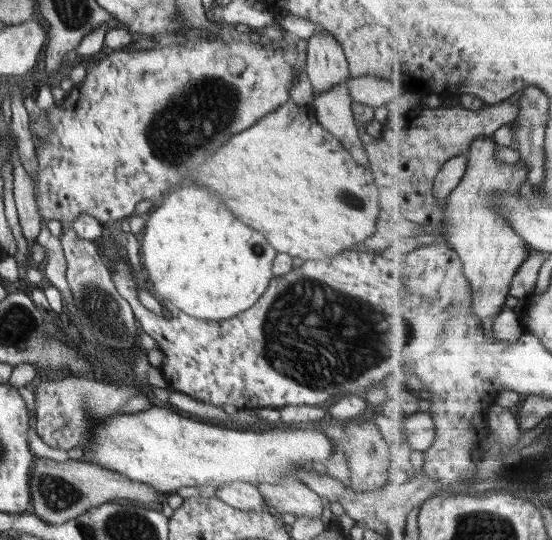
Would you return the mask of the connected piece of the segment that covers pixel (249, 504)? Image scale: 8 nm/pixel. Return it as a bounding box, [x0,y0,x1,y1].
[217,482,269,510]

